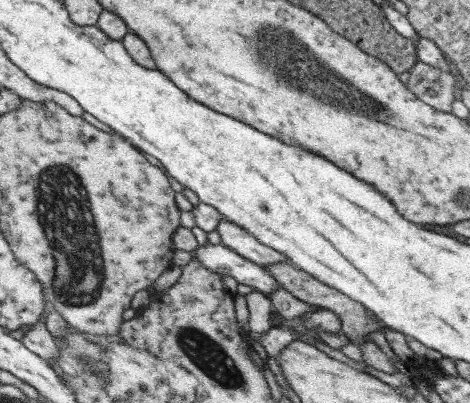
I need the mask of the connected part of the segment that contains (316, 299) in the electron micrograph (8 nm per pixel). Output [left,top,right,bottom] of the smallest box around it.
[262,263,382,345]

